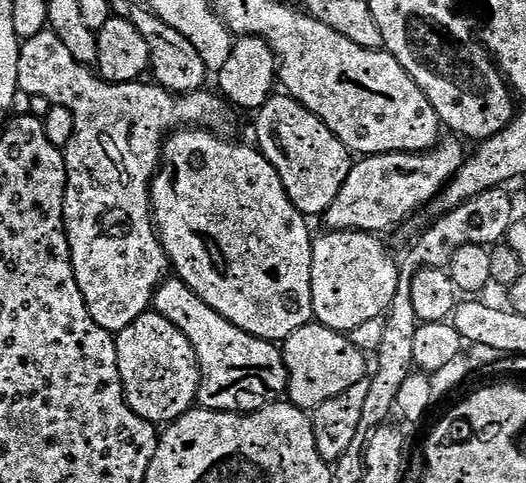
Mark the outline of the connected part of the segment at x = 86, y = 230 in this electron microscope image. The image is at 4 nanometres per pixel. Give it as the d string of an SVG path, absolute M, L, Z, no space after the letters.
M50 29L23 42L18 61L18 81L25 96L46 97L51 106L64 107L74 117L74 137L70 137L68 146L63 148L68 174L64 190L64 232L68 235L74 277L78 281L78 289L82 289L90 315L98 325L102 325L102 329L119 333L153 306L156 288L170 271L168 254L156 230L150 198L150 184L162 162L166 137L177 129L188 129L193 125L216 133L223 132L228 123L229 108L219 94L211 95L208 89L177 95L152 81L105 83L95 70L74 61L74 57L70 57L70 49L66 49Z

